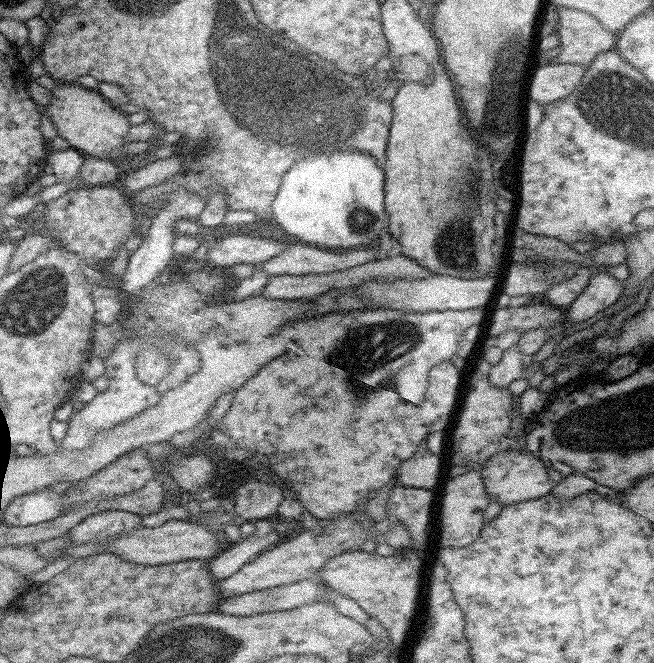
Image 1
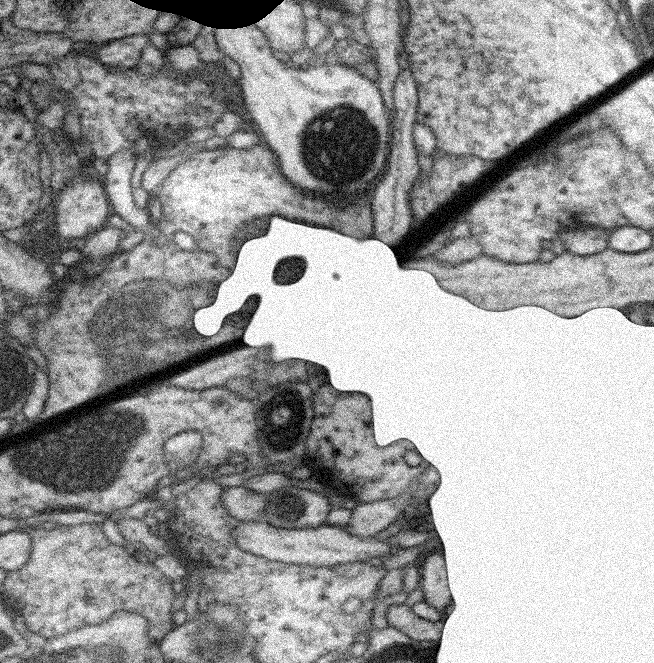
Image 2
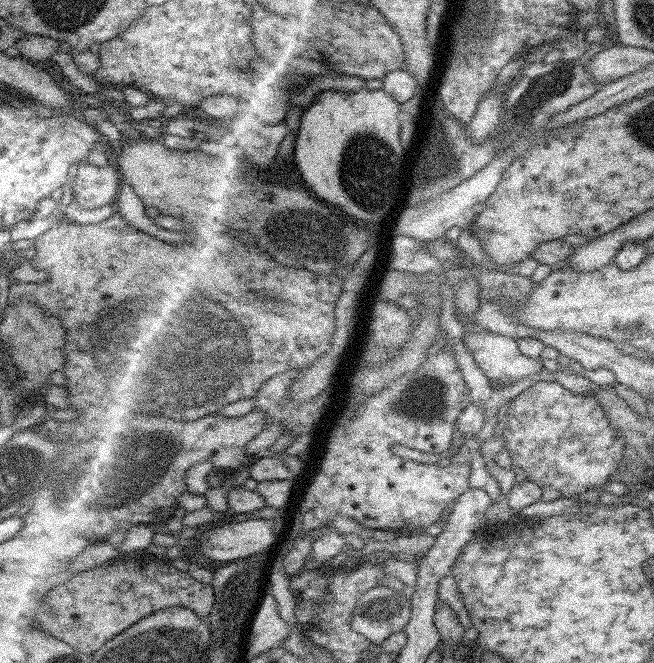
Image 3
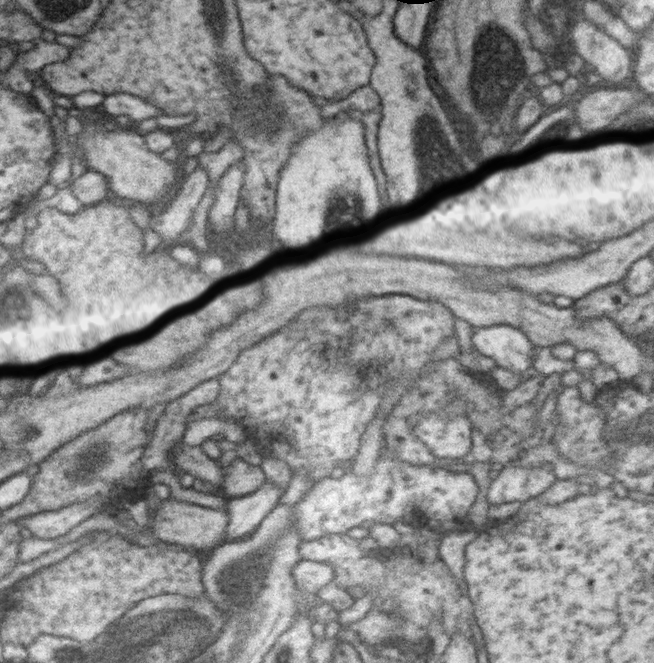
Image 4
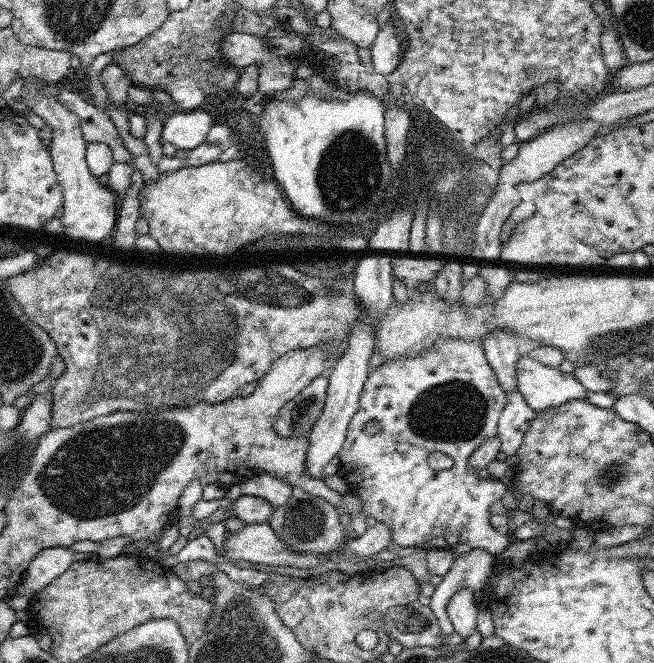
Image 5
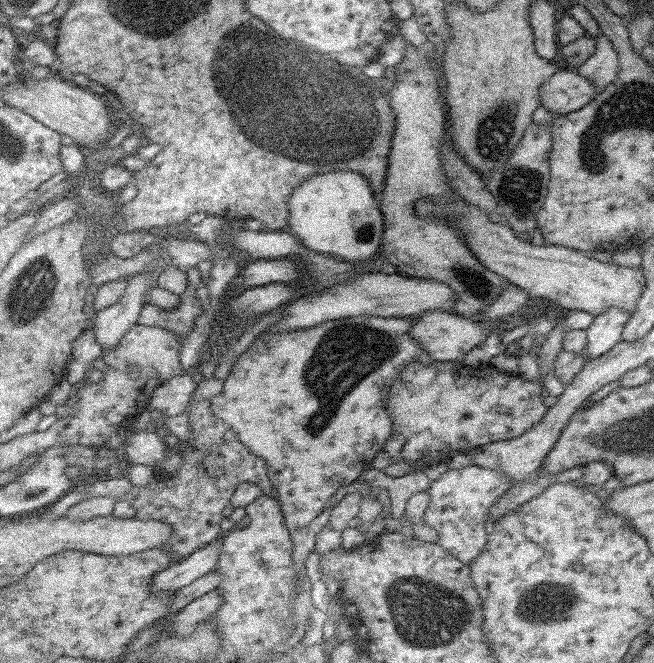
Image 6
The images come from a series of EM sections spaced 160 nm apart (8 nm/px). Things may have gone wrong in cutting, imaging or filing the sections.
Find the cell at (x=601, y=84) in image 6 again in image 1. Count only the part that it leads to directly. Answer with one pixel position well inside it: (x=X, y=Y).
(x=582, y=37)

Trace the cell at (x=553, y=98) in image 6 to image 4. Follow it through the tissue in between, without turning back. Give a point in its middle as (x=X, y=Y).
(x=598, y=109)

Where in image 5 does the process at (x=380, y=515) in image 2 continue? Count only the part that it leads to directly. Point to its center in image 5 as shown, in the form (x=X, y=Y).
(x=377, y=539)

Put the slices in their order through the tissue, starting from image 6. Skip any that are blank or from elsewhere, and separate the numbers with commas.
6, 1, 4, 3, 5, 2

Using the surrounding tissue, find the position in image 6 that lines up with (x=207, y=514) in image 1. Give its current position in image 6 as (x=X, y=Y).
(x=186, y=507)

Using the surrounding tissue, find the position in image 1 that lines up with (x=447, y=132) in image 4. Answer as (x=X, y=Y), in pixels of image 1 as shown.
(x=457, y=108)

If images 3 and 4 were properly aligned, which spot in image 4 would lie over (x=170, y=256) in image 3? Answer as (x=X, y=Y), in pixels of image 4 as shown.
(x=149, y=257)

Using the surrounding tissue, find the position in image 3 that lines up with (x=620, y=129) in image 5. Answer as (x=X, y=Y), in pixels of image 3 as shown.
(x=621, y=111)

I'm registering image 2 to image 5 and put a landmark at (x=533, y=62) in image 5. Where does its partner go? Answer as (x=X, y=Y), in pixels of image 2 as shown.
(x=557, y=78)

